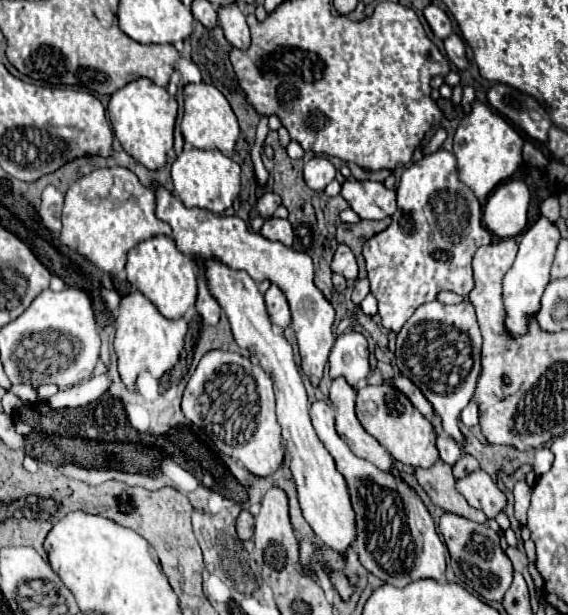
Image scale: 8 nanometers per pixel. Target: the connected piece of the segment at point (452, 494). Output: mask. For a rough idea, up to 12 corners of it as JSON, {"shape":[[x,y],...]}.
{"shape":[[443,460],[417,468],[415,478],[437,508],[487,522],[455,488]]}

